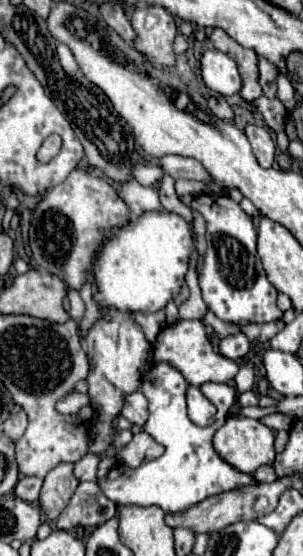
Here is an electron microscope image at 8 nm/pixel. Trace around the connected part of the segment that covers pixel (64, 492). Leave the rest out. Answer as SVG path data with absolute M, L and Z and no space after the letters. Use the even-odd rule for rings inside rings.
M59 464L45 476L39 506L47 520L57 520L57 516L63 512L77 486L79 480L73 476L73 464Z

